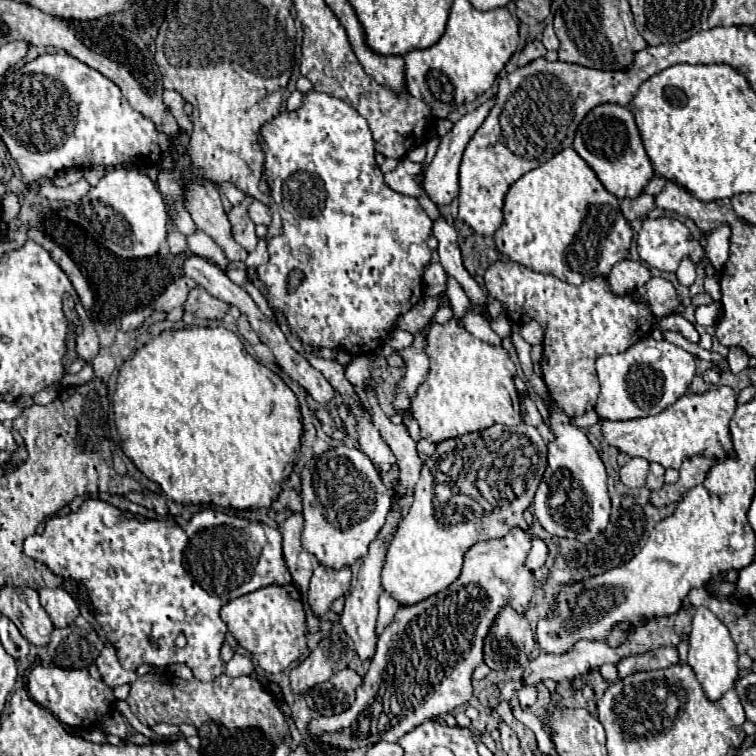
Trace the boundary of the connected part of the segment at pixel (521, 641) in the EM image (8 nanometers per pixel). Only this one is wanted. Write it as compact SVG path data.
M505 605L485 637L485 665L499 671L521 667L521 663L529 659L533 645L535 639L525 615L519 615L511 605Z

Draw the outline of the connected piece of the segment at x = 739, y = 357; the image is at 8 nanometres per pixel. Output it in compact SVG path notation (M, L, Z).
M730 347L727 355L729 369L733 374L738 374L748 368L749 357L741 347Z

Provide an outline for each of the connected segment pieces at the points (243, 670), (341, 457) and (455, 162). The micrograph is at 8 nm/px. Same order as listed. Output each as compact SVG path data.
M235 655L229 663L227 663L227 669L225 673L229 677L239 677L239 675L251 675L255 671L255 665L249 657L243 657L243 655Z
M343 443L331 447L323 455L311 459L301 471L301 503L303 503L303 519L305 529L301 543L303 547L313 553L321 565L327 567L347 567L359 557L367 553L369 543L379 535L381 527L385 525L385 517L391 511L391 495L381 481L379 471L375 469L373 461L361 453L357 447L347 447Z
M489 99L487 103L483 103L483 105L479 105L475 111L471 111L471 113L467 113L463 119L459 119L455 125L453 125L453 129L443 137L443 143L439 145L439 149L437 149L437 153L435 153L435 157L433 157L433 161L431 161L431 165L427 167L427 171L425 171L425 179L423 179L423 189L425 189L425 193L429 195L429 199L437 205L437 207L445 207L445 205L449 205L457 195L459 195L459 163L461 163L461 155L463 155L463 151L465 151L465 147L467 147L467 143L469 143L469 139L473 137L473 133L481 127L481 123L485 121L485 117L487 117L487 113L489 113L489 109L493 107L493 99Z

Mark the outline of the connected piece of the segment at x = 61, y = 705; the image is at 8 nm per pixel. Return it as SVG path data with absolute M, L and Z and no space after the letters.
M33 667L27 679L27 691L45 709L49 709L63 725L69 727L91 727L103 719L113 707L113 691L101 681L93 679L81 669L59 669L59 667Z

